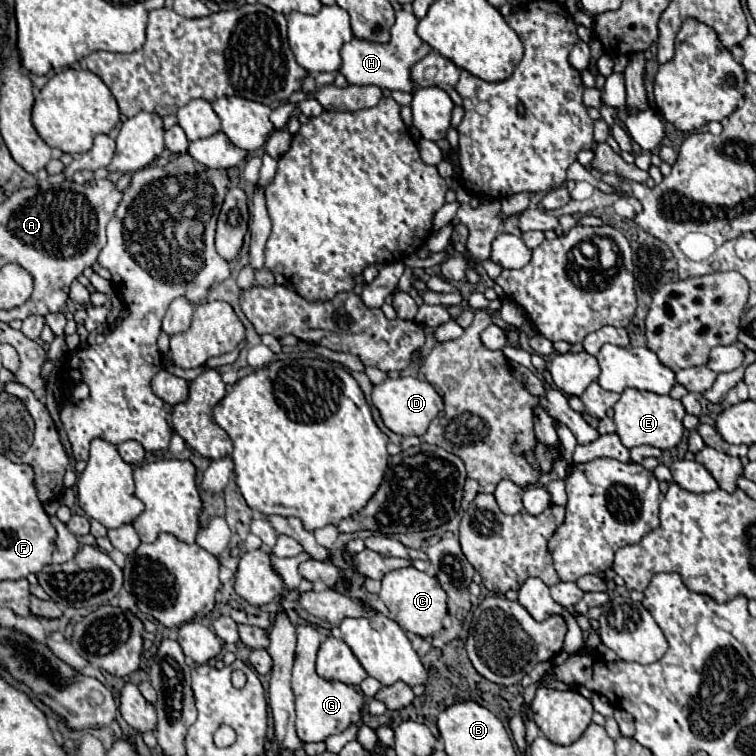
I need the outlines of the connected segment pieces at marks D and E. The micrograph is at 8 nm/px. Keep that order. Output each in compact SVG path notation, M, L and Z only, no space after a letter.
M387 377L383 383L373 387L371 395L373 405L377 407L385 427L389 427L397 435L423 435L429 427L429 423L443 411L443 399L439 393L429 385L427 381L415 379L415 377Z
M625 389L619 397L619 401L613 407L615 411L615 425L617 435L625 447L639 447L639 445L653 445L659 449L671 449L683 439L683 417L685 407L681 401L671 399L669 395L657 395L649 391L637 391L637 389Z

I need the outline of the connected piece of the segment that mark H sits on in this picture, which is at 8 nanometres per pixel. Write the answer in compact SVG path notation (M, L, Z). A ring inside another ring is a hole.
M401 9L395 13L395 25L389 31L391 37L387 43L375 43L369 39L353 37L341 49L343 65L341 65L339 73L343 73L347 83L351 83L351 85L377 85L381 91L415 89L415 83L411 81L411 67L431 51L431 47L425 41L421 41L415 31L417 23L419 23L419 19L411 11Z

